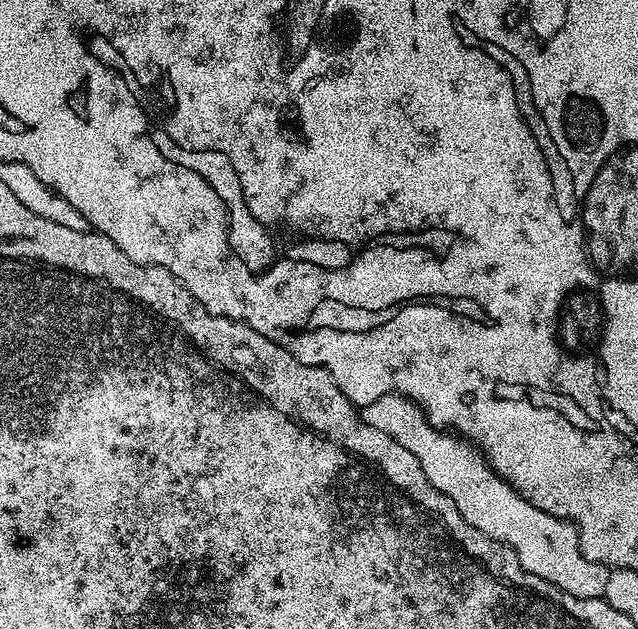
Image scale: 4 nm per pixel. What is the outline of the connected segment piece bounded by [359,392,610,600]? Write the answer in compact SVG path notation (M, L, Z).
M398 392L363 405L359 413L366 426L374 426L374 430L390 434L398 446L406 446L406 450L418 458L432 485L458 506L459 516L474 526L474 530L482 530L482 534L514 550L514 554L518 554L518 562L522 562L530 574L538 574L538 578L558 586L558 590L566 594L574 594L574 598L579 600L603 597L610 569L607 564L590 562L590 558L582 554L575 524L554 514L546 514L546 510L538 510L538 506L518 494L503 476L494 471L475 444L451 431L436 428L413 400Z

